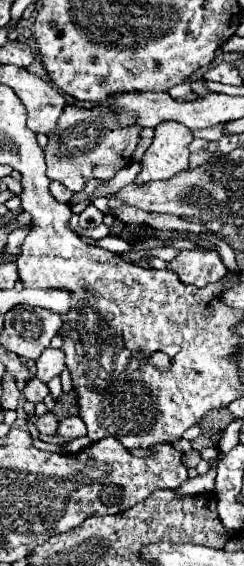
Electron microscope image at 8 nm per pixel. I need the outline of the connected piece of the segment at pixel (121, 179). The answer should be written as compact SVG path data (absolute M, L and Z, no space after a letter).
M130 163L128 167L120 169L120 171L114 175L114 179L110 179L110 181L108 181L108 185L106 185L106 187L102 187L102 189L98 191L98 193L100 193L100 197L106 197L106 193L108 193L108 191L118 191L118 189L122 189L124 185L132 183L140 171L140 163Z

